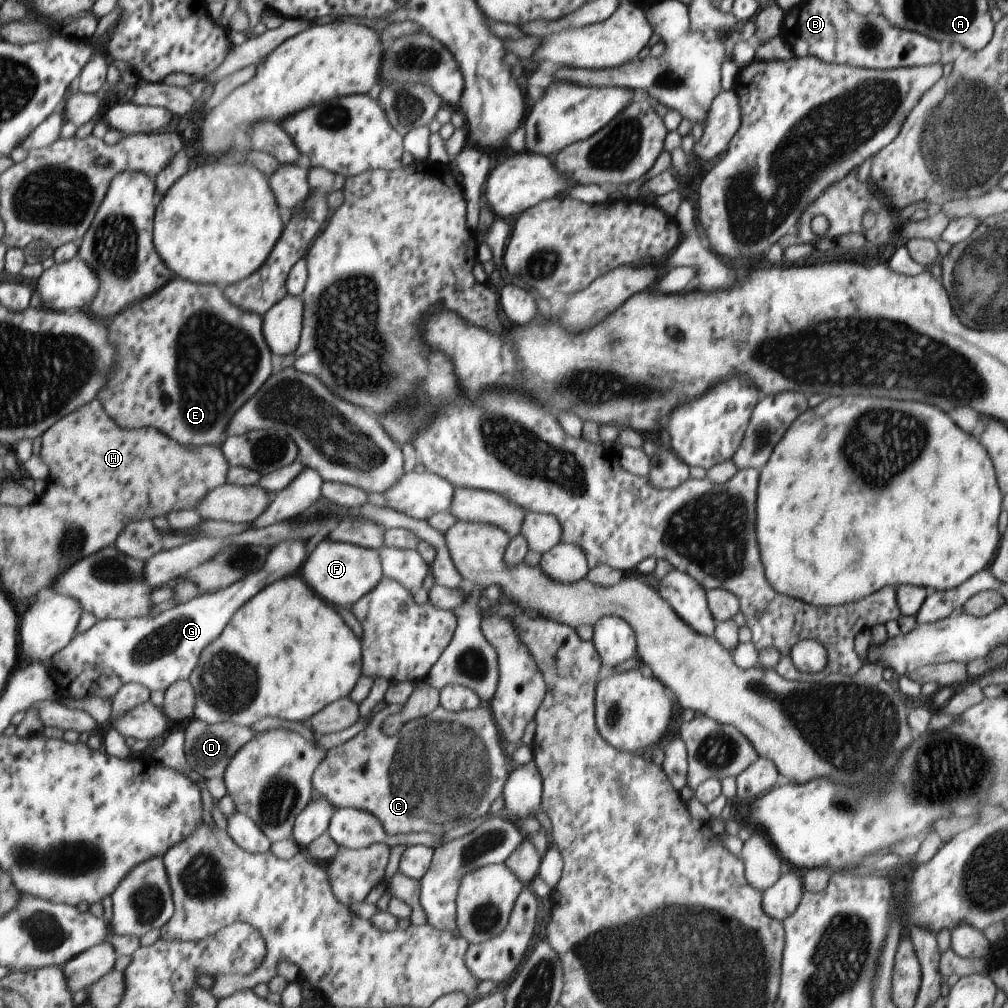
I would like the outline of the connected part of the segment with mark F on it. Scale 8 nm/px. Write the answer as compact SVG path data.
M329 538L323 539L316 546L301 570L302 577L321 598L331 602L331 605L347 608L351 608L359 598L373 590L383 577L376 548L368 549L351 543L335 542Z

